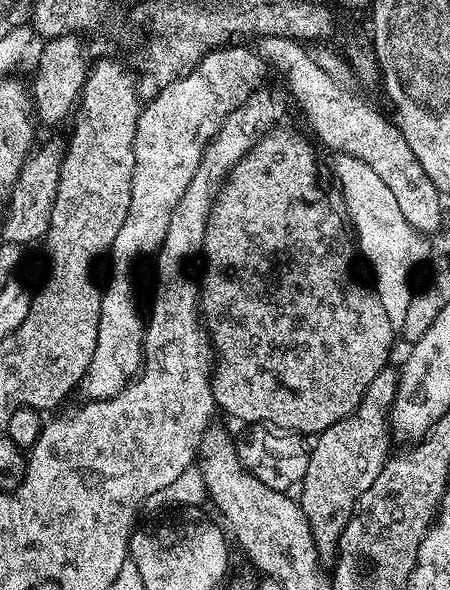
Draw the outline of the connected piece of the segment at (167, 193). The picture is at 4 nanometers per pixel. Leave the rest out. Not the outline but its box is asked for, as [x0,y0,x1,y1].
[83,47,267,399]

